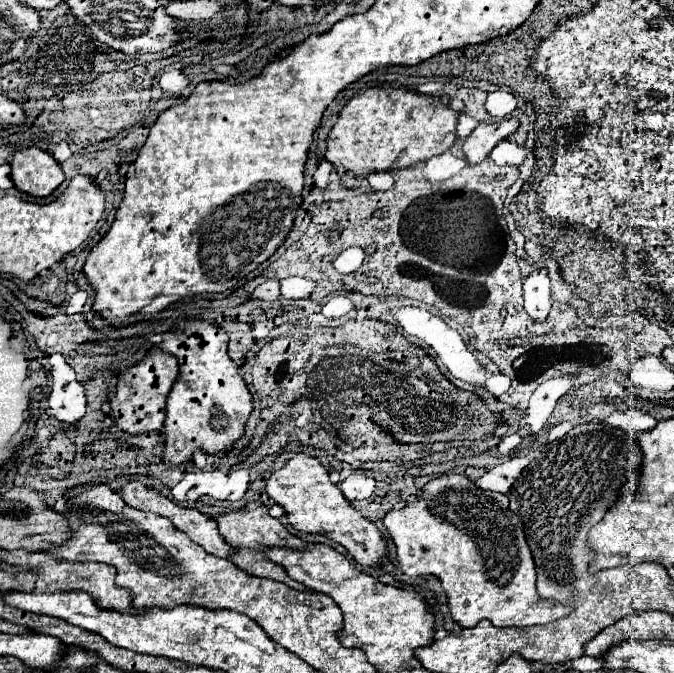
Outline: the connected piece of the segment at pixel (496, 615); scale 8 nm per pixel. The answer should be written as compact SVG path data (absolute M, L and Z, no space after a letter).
M442 474L432 478L424 486L422 498L400 510L388 512L384 518L384 526L396 544L402 572L408 576L436 576L448 596L450 614L454 622L458 622L462 628L474 628L484 618L498 628L536 626L564 618L572 610L572 606L538 596L534 558L524 538L522 520L508 508L508 496L486 492L474 486L462 474Z

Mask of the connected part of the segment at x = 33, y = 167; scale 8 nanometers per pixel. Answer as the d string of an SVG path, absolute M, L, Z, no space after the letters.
M26 148L14 154L10 162L12 182L14 186L30 196L44 198L50 196L62 182L64 172L60 164L40 148Z

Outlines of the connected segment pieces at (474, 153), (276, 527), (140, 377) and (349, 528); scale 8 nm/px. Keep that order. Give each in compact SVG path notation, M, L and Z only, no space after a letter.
M502 118L502 120L492 122L492 124L478 124L476 130L462 144L466 162L480 164L492 152L492 148L500 140L504 140L512 132L516 132L518 126L520 126L520 122L516 118Z
M250 502L244 510L218 516L216 522L218 522L220 534L228 540L228 544L230 544L232 548L236 548L236 554L234 554L232 562L234 562L236 566L244 568L244 572L254 574L254 576L260 576L260 578L272 578L272 580L276 580L276 582L284 582L284 584L288 584L290 588L294 588L294 590L298 590L298 592L300 592L300 590L306 590L306 592L310 590L310 588L306 588L304 584L292 580L292 578L286 574L286 570L284 570L282 566L274 564L272 560L268 560L268 558L266 558L266 560L256 560L256 554L258 554L258 552L264 552L264 550L268 550L268 548L272 548L272 546L294 548L294 550L306 550L306 548L308 548L306 542L300 540L300 538L296 538L296 536L292 536L292 534L286 530L286 526L280 524L278 518L272 518L272 516L268 514L268 508L266 508L266 506L262 506L262 504L258 504L258 502Z
M150 352L140 364L128 368L122 376L118 376L116 382L116 394L110 400L112 412L110 416L116 420L118 428L130 432L130 434L146 434L160 430L164 424L164 408L166 408L166 398L172 390L172 384L178 378L178 360L172 354L166 352Z
M296 454L282 470L272 472L266 484L266 492L286 510L286 518L292 528L306 534L328 536L330 540L342 544L358 564L378 568L382 558L388 556L388 544L380 530L344 498L336 484L330 482L328 470L320 464L318 458L310 454Z

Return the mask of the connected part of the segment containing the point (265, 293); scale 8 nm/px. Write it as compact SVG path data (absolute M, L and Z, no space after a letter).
M266 280L264 284L260 284L256 290L254 290L254 294L252 294L254 298L258 298L258 300L278 300L280 298L280 282L278 280Z

